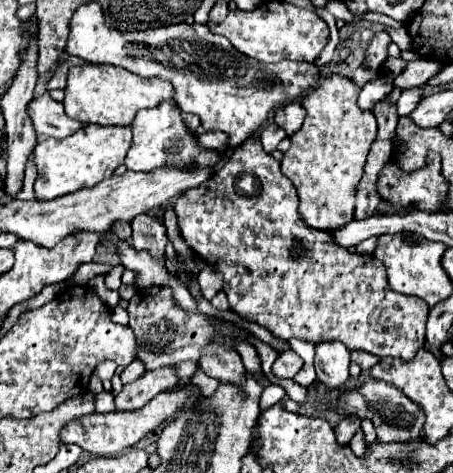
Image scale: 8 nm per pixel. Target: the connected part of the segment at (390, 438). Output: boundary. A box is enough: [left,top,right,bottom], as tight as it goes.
[340,379,424,443]

